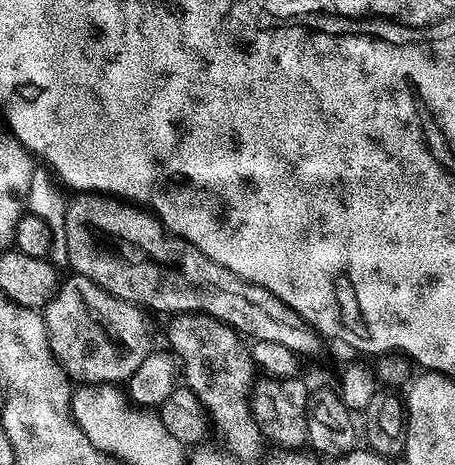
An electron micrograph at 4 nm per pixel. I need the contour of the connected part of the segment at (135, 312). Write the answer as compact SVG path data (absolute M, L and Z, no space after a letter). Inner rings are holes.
M71 273L70 279L63 281L54 293L54 299L44 308L46 331L50 341L50 351L54 360L62 367L67 378L74 384L87 386L108 386L129 383L130 377L144 364L152 352L150 346L150 322L147 311L140 306L112 296L100 284L88 280L88 276Z

